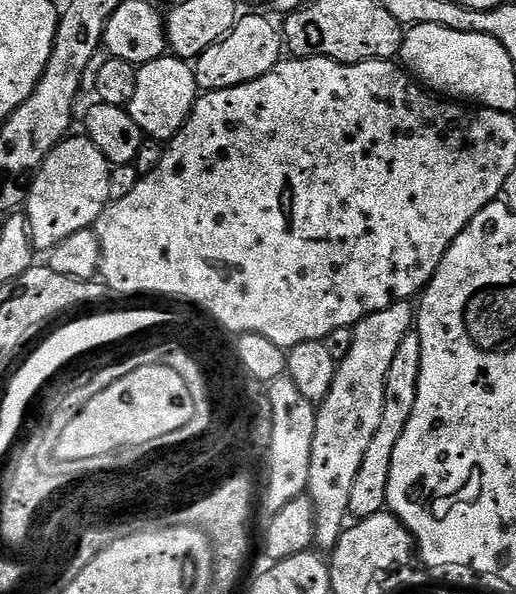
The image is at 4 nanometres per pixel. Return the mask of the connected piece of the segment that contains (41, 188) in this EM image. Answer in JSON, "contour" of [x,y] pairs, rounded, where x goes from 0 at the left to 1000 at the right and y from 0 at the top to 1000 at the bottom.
{"contour":[[[171,231],[141,232],[120,234],[116,244],[83,271],[64,296],[45,343],[56,397],[66,418],[79,426],[93,426],[107,412],[114,412],[114,406],[138,399],[138,392],[174,387],[215,340],[215,278]]]}

